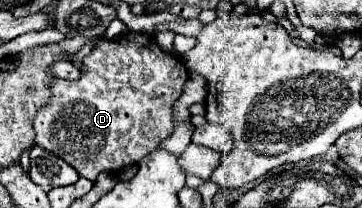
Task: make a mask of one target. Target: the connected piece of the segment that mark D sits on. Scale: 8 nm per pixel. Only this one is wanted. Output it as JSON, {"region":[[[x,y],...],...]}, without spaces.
{"region":[[[135,31],[121,35],[121,39],[101,37],[79,69],[79,79],[53,79],[53,85],[49,85],[51,97],[33,119],[35,143],[73,165],[81,177],[95,181],[101,171],[111,173],[139,163],[141,157],[149,155],[165,137],[169,137],[173,131],[171,105],[183,93],[189,71],[179,57],[163,51],[153,37]]]}

